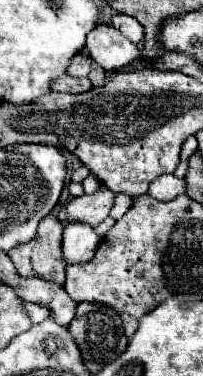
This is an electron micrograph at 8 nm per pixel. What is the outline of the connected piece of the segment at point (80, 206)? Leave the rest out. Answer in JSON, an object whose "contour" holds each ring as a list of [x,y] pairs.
{"contour":[[[100,187],[92,195],[84,193],[80,197],[74,197],[68,203],[68,217],[64,225],[68,225],[68,221],[84,221],[90,227],[96,227],[110,215],[112,205],[114,205],[114,191],[110,191],[108,187]]]}

